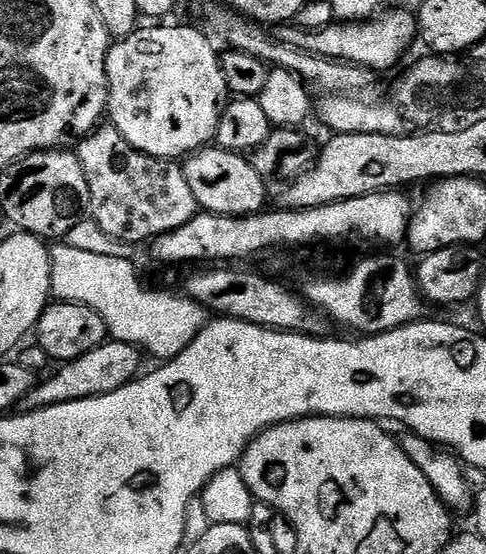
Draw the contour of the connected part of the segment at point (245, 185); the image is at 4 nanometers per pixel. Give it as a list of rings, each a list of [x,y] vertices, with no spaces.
[[[208,145],[194,152],[182,168],[185,181],[189,181],[189,189],[193,189],[193,197],[197,197],[204,212],[213,215],[256,215],[268,206],[268,184],[259,176],[257,169],[253,169],[250,158],[242,154]]]

